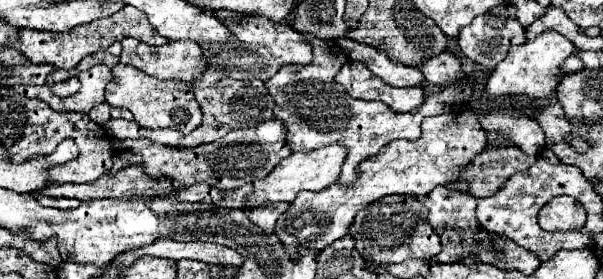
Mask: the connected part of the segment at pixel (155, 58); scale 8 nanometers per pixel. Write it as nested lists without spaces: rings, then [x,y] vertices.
[[[125,38],[121,44],[123,44],[121,64],[135,66],[135,68],[143,70],[145,74],[155,76],[157,80],[179,80],[189,86],[193,80],[201,78],[207,68],[205,60],[201,60],[201,48],[193,40],[177,40],[177,42],[169,42],[165,46],[157,46],[157,48],[153,48],[149,44],[141,44],[139,40],[131,40],[131,38]]]

